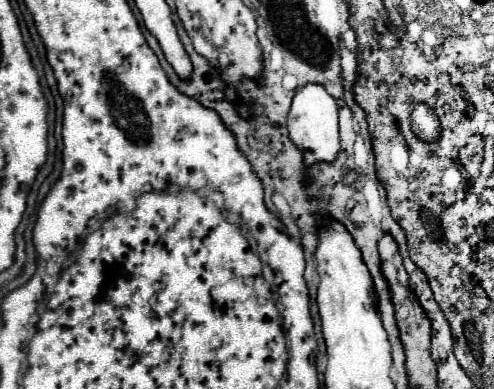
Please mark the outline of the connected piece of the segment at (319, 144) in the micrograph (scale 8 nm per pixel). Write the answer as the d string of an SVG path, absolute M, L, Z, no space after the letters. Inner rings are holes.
M306 84L296 90L292 108L288 112L288 134L290 140L304 156L304 166L310 168L318 162L334 162L340 152L338 138L338 106L336 100L318 84Z

